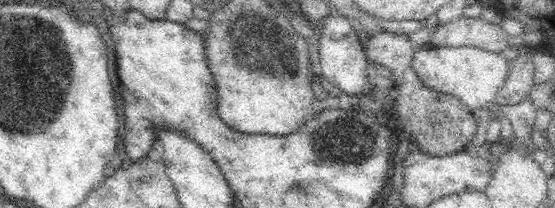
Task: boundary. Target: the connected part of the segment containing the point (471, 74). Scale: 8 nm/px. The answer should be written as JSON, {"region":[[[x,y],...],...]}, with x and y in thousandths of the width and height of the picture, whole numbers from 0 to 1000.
{"region":[[[753,221],[742,269],[742,332],[753,380],[791,452],[823,466],[845,529],[859,538],[890,490],[915,327],[905,255],[874,245],[861,226],[760,226]]]}

